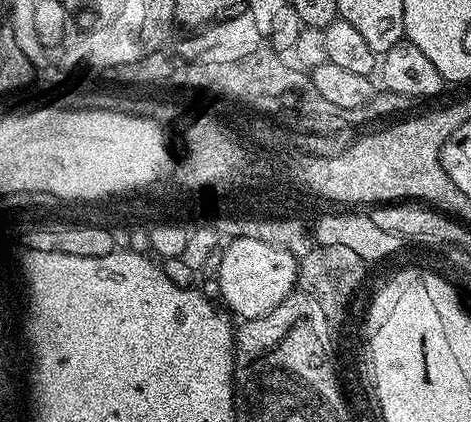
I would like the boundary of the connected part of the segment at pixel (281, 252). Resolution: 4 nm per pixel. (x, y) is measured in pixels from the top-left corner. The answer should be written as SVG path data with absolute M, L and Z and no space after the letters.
M235 238L228 245L217 266L217 286L225 297L224 305L241 320L261 318L275 308L284 306L294 293L297 274L299 278L298 255L285 246L276 246L267 240Z

